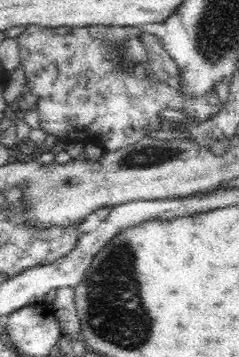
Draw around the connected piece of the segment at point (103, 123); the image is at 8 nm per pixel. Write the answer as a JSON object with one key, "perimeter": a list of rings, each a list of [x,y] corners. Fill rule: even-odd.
{"perimeter":[[[31,25],[31,27],[25,27],[25,30],[21,32],[21,35],[16,37],[16,39],[20,46],[20,65],[22,65],[27,78],[29,85],[28,91],[38,97],[37,104],[34,108],[39,115],[39,127],[61,141],[75,145],[82,141],[82,143],[97,145],[107,152],[112,152],[116,149],[137,143],[137,141],[144,137],[143,131],[145,131],[145,129],[164,130],[161,122],[172,122],[164,120],[159,116],[159,111],[163,111],[163,109],[181,109],[194,119],[194,121],[191,121],[189,124],[201,124],[217,115],[222,106],[215,90],[213,89],[213,91],[209,91],[209,93],[205,93],[205,95],[197,95],[197,97],[184,97],[184,95],[181,95],[179,91],[180,71],[178,70],[176,61],[172,59],[172,57],[168,55],[167,50],[165,50],[163,39],[159,39],[155,35],[143,35],[141,31],[143,30],[138,26],[117,27],[116,25],[87,25],[85,27],[37,27]]]}

